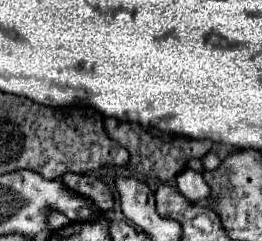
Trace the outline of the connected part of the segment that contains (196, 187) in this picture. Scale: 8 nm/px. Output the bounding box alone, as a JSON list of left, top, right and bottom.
[177,169,211,201]

